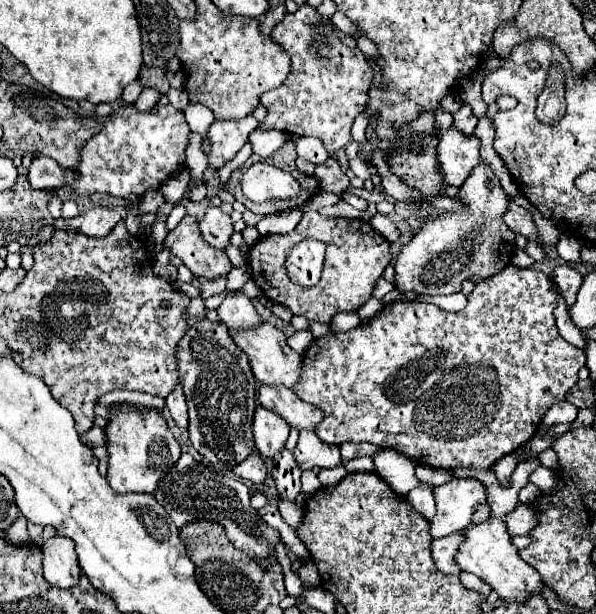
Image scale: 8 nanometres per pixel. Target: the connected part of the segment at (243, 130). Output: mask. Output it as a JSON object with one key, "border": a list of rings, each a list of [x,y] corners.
{"border":[[[252,115],[232,121],[214,121],[210,127],[212,151],[208,155],[208,163],[214,169],[220,169],[224,163],[228,163],[248,141],[248,135],[256,129],[256,125],[258,121]]]}

